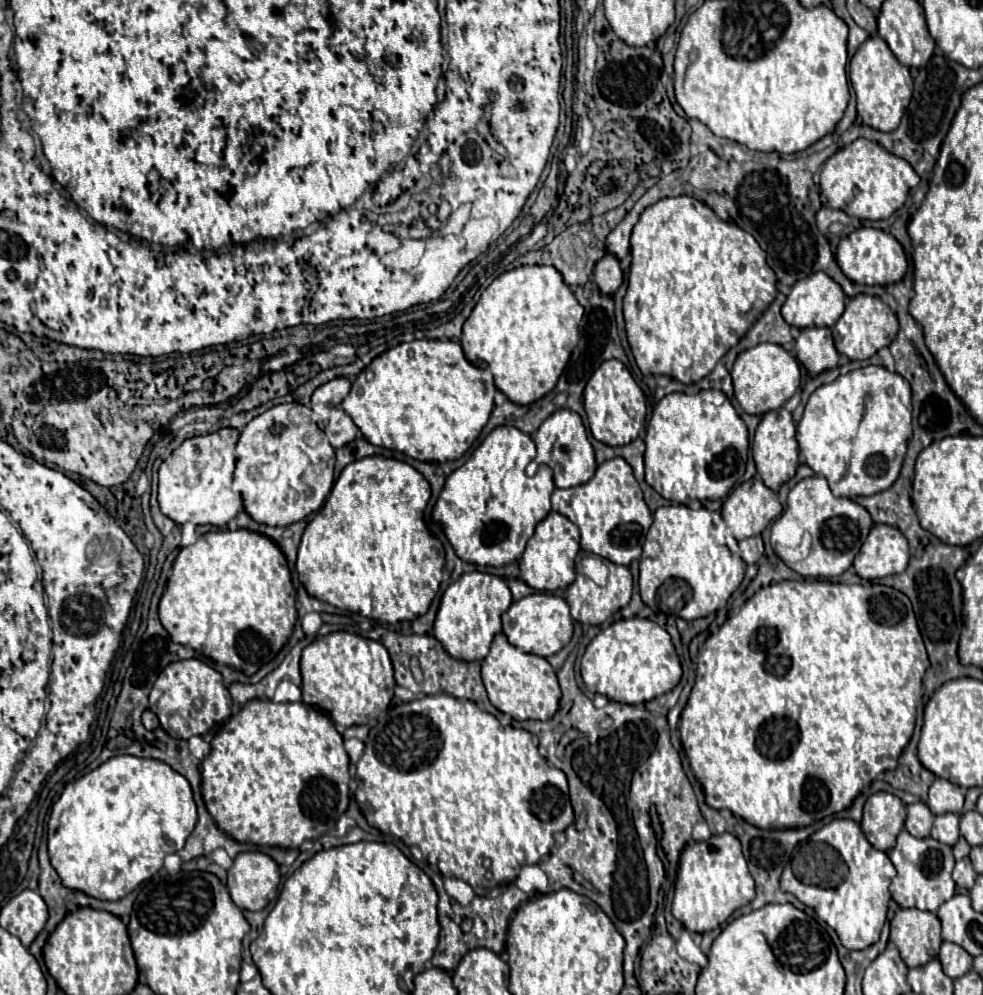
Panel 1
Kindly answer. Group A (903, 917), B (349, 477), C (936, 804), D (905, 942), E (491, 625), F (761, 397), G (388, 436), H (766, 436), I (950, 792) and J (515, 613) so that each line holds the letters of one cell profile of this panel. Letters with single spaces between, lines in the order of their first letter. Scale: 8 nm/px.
A D
B
C I
E
F
G
H
J

